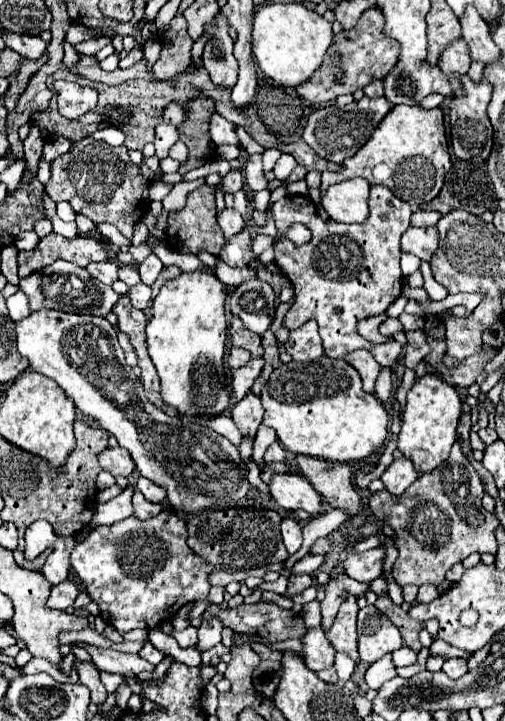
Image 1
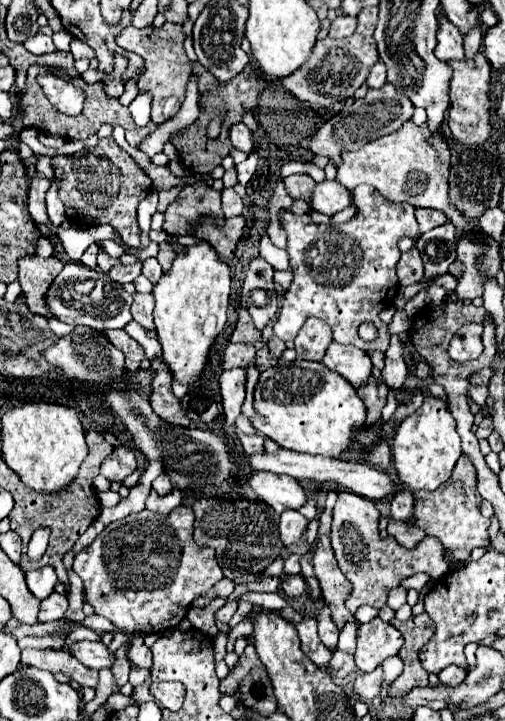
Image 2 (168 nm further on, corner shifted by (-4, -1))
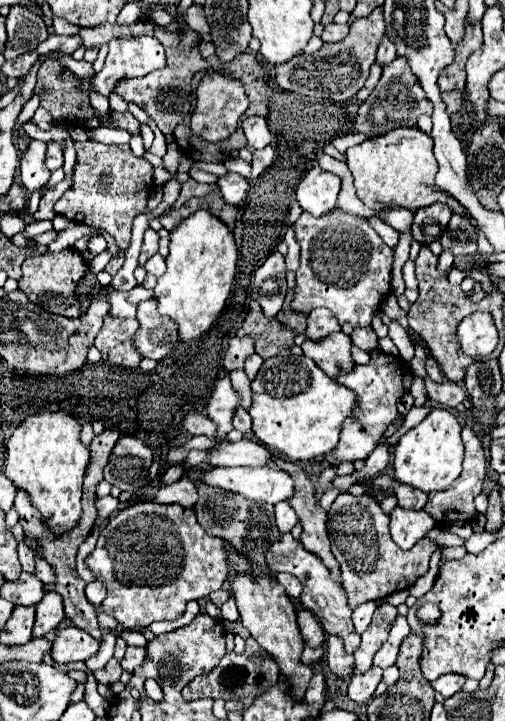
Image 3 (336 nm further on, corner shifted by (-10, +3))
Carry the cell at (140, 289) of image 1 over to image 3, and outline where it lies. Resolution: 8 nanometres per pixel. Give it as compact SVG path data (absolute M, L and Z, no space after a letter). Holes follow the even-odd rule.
M148 298L138 304L136 318L140 322L140 328L134 336L134 344L142 352L142 356L162 360L174 352L180 342L178 330L174 328L172 320L166 320L158 314L154 298Z

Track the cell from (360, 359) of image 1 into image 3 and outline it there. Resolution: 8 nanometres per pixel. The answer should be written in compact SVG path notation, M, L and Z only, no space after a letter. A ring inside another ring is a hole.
M334 332L328 336L328 340L320 340L320 342L306 340L302 344L304 356L312 358L330 378L354 370L356 362L352 358L350 348L352 348L352 340L344 332Z

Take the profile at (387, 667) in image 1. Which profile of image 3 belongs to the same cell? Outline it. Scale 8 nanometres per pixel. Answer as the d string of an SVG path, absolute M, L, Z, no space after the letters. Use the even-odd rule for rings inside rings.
M372 666L364 674L354 674L350 678L350 684L348 684L348 696L350 696L350 700L354 700L358 704L370 702L376 686L380 682L382 682L382 668L376 668L376 666Z

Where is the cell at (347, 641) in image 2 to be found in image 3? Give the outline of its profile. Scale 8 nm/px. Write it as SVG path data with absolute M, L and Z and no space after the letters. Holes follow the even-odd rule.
M366 602L362 606L358 606L352 614L352 620L354 620L354 630L356 634L362 634L368 626L370 626L370 620L372 620L372 614L376 610L376 604L374 602Z

